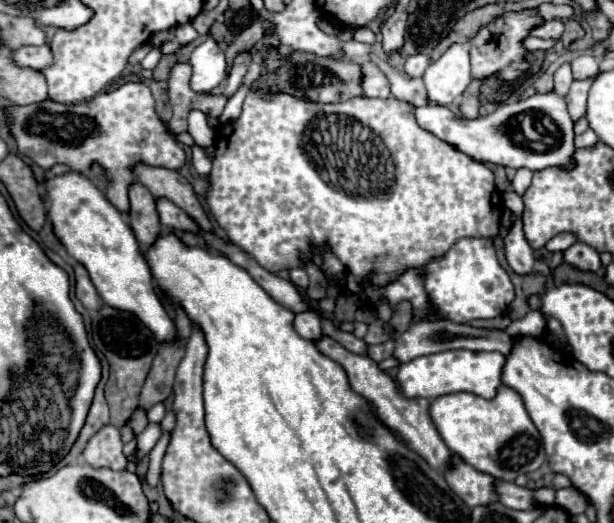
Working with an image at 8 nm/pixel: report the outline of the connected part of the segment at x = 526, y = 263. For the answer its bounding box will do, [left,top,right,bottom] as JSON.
[504,220,534,274]

